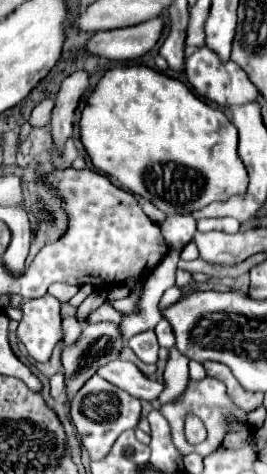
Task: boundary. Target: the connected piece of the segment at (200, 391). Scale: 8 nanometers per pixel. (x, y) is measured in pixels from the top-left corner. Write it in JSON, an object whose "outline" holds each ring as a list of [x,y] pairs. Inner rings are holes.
{"outline":[[[209,376],[203,378],[203,380],[199,380],[199,382],[191,380],[189,386],[187,386],[187,390],[185,390],[185,394],[183,394],[177,402],[161,406],[161,414],[167,418],[167,422],[169,422],[169,426],[171,426],[171,432],[173,432],[173,444],[177,446],[177,450],[179,450],[183,456],[185,456],[185,454],[191,454],[191,452],[197,452],[197,454],[201,454],[201,456],[211,454],[211,452],[223,442],[223,436],[225,436],[225,432],[227,432],[227,424],[225,424],[225,416],[227,416],[227,414],[235,414],[237,418],[245,420],[245,410],[239,410],[239,408],[229,400],[229,396],[225,394],[225,386],[223,386],[219,380],[209,378]],[[189,412],[197,414],[197,416],[203,420],[205,428],[207,428],[207,440],[205,440],[203,444],[191,446],[191,444],[185,440],[185,436],[183,436],[183,420],[185,420],[185,416],[187,416]]]}

